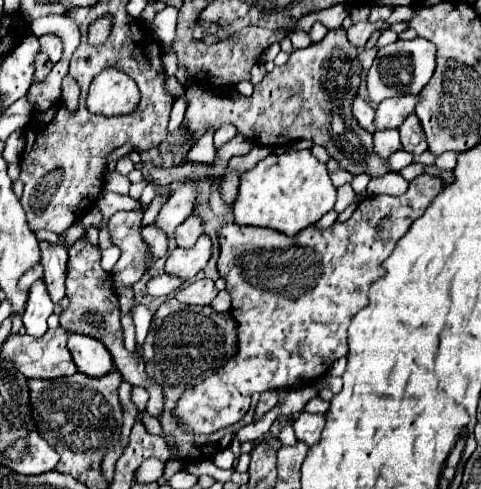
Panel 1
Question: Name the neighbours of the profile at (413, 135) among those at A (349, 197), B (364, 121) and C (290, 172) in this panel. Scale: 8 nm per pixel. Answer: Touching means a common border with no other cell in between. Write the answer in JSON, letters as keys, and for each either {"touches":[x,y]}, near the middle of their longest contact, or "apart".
{"A":"apart","B":"apart","C":"apart"}

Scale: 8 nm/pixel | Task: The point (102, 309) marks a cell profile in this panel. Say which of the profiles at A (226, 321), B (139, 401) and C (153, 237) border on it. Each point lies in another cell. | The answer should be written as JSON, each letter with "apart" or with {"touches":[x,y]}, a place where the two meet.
{"A":{"touches":[155,382]},"B":{"touches":[147,392]},"C":"apart"}

